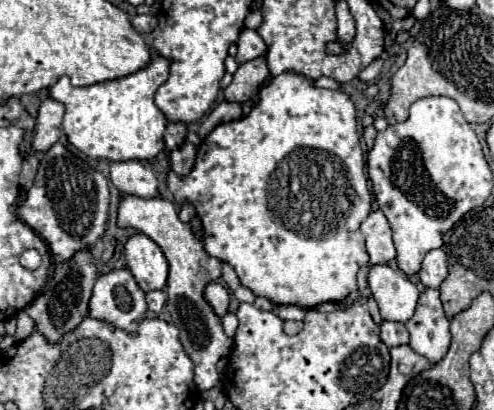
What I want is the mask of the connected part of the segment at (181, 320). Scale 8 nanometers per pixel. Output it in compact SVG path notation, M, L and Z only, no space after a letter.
M124 194L118 204L118 220L116 224L120 228L134 228L140 234L154 240L170 266L170 282L168 282L168 300L166 308L172 316L174 326L180 330L182 346L186 348L188 356L194 362L194 382L200 390L210 390L220 384L220 374L216 370L216 362L230 354L234 340L228 338L222 330L220 318L212 312L208 302L204 300L202 292L204 286L210 282L216 282L222 278L222 262L218 258L212 258L204 252L202 236L194 236L190 230L190 224L184 224L178 218L178 210L172 202L166 198L140 198Z

